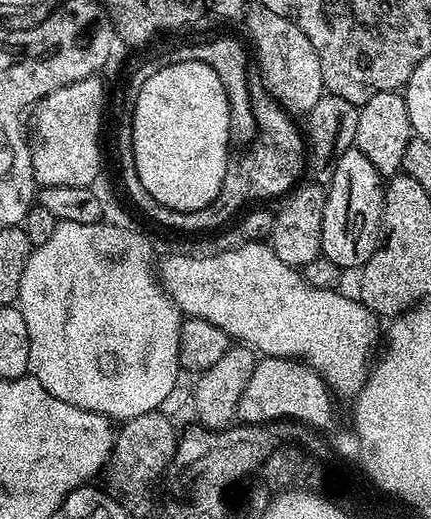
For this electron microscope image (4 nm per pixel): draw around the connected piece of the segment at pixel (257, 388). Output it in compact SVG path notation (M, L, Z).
M267 356L258 359L251 379L243 386L243 394L237 403L236 419L242 424L272 425L275 420L291 420L325 430L333 420L335 409L333 393L325 385L325 379L314 368L294 358Z

